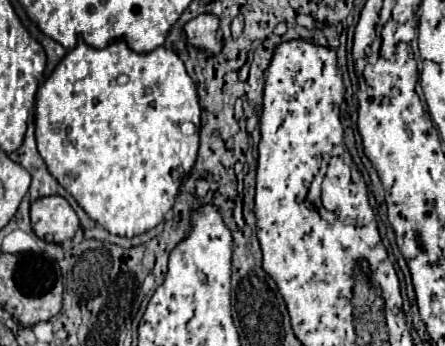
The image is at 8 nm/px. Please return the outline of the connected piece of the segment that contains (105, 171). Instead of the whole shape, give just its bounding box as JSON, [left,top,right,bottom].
[34,41,200,237]

